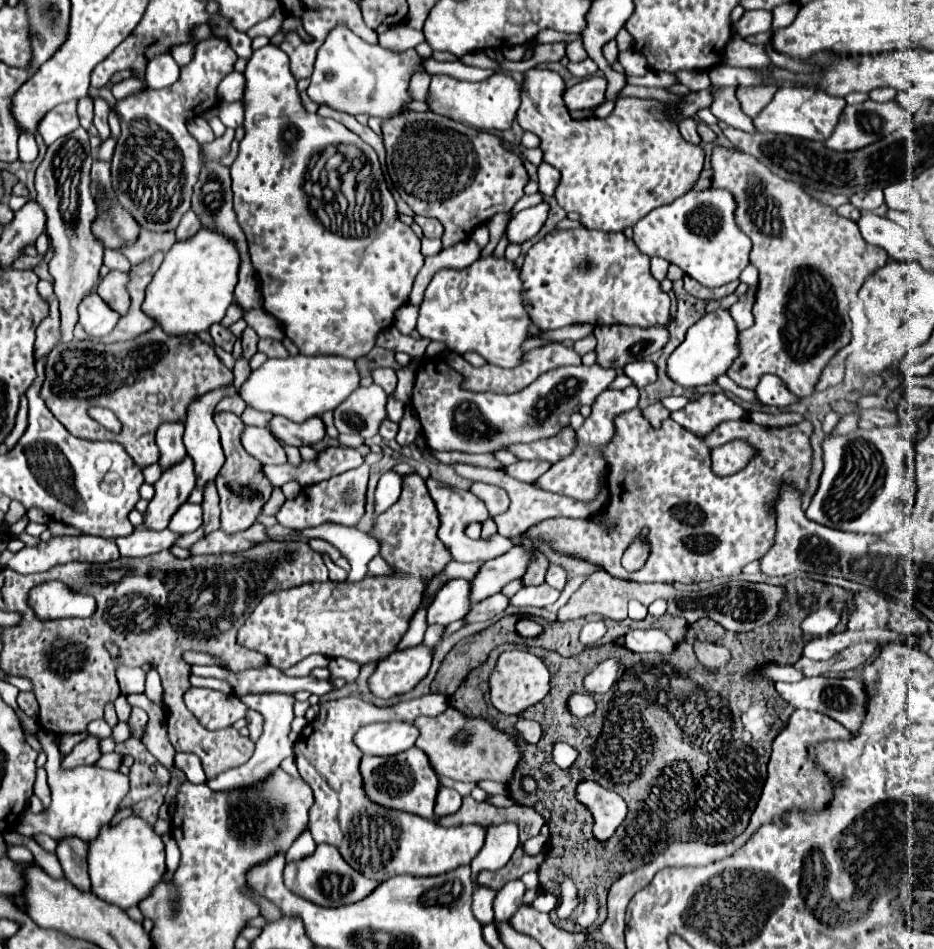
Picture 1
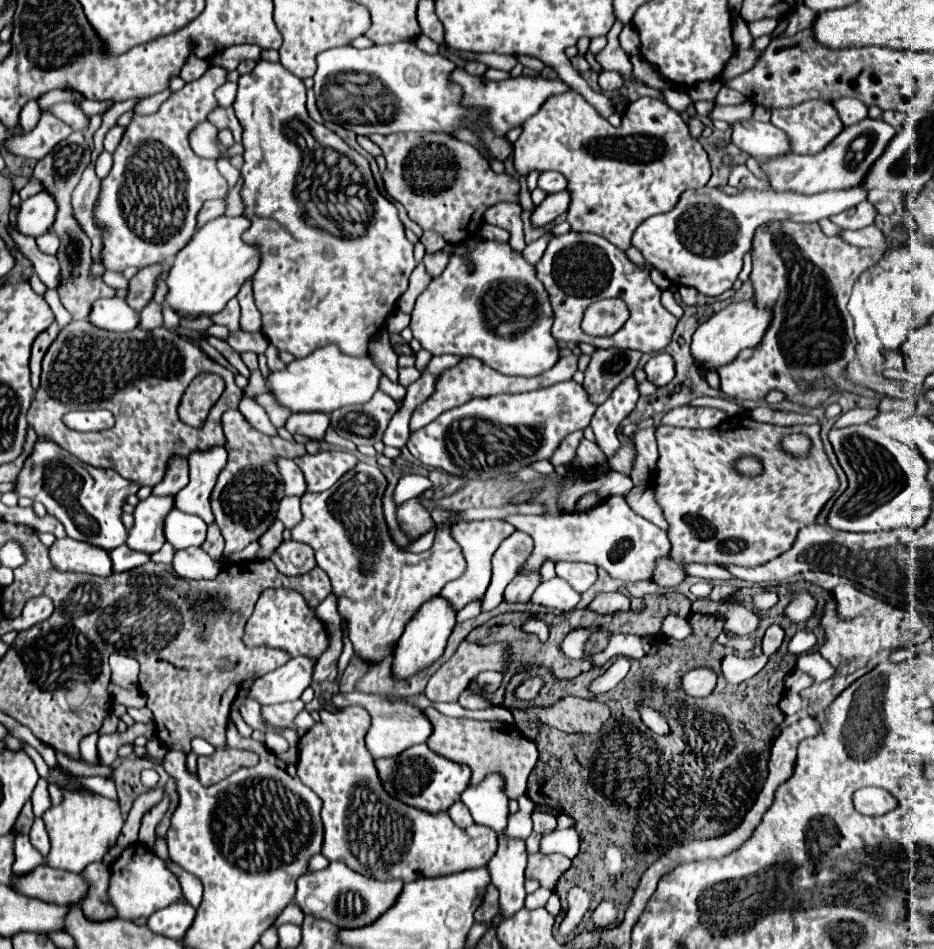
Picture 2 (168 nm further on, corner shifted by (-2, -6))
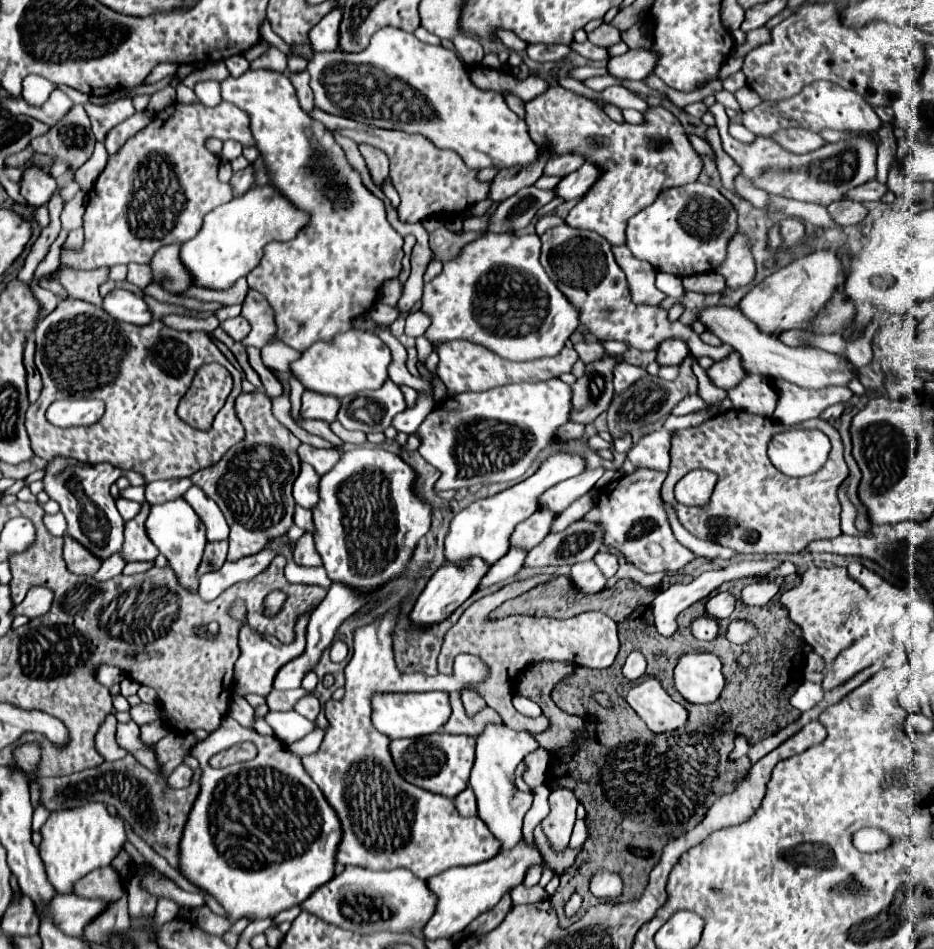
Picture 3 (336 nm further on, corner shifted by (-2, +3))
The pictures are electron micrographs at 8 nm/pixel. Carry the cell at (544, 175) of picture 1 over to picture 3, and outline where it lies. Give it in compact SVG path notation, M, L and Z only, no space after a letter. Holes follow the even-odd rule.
M562 155L562 157L552 157L546 167L544 167L544 175L554 175L554 177L566 177L572 171L576 171L580 165L584 163L582 157L578 155Z

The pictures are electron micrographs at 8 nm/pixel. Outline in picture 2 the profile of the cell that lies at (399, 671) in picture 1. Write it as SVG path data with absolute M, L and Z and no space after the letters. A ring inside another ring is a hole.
M434 596L434 598L426 600L426 604L422 604L422 608L406 624L404 634L400 636L400 640L396 644L394 668L392 668L394 676L408 678L408 676L424 670L426 666L430 666L436 658L440 658L446 648L446 640L452 634L454 624L456 624L456 612L454 612L454 608L450 608L450 604L446 604L446 600L442 600L442 596Z

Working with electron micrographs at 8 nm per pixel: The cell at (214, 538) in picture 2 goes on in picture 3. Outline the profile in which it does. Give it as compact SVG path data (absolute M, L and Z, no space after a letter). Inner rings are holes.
M228 541L206 543L204 555L202 555L202 561L200 561L200 567L198 567L198 575L220 569L226 561L226 551L228 551Z

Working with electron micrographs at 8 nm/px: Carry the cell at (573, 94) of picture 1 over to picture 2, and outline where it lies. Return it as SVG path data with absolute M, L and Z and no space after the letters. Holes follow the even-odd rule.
M600 72L600 88L602 90L618 90L624 86L624 76L620 72Z

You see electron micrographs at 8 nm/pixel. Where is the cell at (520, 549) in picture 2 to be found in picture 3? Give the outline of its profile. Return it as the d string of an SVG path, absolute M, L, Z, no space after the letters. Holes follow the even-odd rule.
M536 511L526 521L518 523L516 529L512 531L510 539L508 539L510 541L510 549L518 547L518 549L524 549L524 551L530 551L538 543L542 543L542 539L550 531L550 523L554 519L556 519L554 511Z

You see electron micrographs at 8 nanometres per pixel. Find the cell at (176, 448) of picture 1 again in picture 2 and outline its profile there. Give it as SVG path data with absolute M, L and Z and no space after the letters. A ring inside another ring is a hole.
M174 456L170 462L170 468L164 476L164 480L154 486L154 496L176 496L190 480L188 480L188 462L180 456Z

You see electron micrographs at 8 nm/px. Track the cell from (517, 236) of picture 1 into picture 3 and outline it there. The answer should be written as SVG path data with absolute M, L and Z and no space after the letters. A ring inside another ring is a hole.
M584 163L578 171L566 175L556 187L554 193L558 199L562 201L570 201L570 199L580 199L588 189L590 183L594 183L594 179L598 179L598 169L592 163Z

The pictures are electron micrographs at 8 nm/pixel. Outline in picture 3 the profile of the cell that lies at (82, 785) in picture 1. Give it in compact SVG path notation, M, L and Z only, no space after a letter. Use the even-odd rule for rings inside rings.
M86 803L72 809L58 809L40 829L40 855L48 873L48 881L58 893L72 893L72 883L92 869L106 867L126 843L124 825L110 815L102 803Z

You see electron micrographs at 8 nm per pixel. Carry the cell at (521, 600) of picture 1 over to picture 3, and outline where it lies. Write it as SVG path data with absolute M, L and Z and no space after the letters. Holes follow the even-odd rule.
M586 561L586 563L576 563L570 567L570 583L572 583L574 591L592 595L604 587L606 577L598 571L594 561Z

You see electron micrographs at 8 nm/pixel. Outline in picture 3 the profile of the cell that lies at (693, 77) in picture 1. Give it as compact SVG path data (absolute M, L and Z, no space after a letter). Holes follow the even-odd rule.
M716 102L708 110L714 115L724 151L740 165L742 175L746 175L756 187L768 193L778 193L798 201L828 205L832 201L840 201L848 189L876 177L876 141L872 133L858 131L850 141L826 143L816 151L796 155L778 147L778 143L766 137L758 137L752 145L732 139L728 135L729 118L725 107Z

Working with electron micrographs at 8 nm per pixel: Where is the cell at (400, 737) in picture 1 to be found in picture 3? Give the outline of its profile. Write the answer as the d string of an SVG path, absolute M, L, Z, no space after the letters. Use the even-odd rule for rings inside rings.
M374 693L372 695L372 725L388 739L422 737L440 731L450 717L448 693Z

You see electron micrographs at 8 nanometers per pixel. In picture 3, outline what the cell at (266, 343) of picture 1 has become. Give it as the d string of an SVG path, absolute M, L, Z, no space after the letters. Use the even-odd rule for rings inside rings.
M234 317L234 319L226 319L220 323L220 327L236 341L242 341L248 333L250 333L250 323L246 323L246 319L242 317Z

